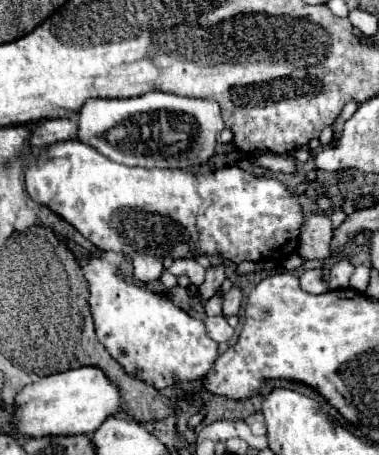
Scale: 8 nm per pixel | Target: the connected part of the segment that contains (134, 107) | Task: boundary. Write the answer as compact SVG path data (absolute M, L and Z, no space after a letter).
M153 91L135 99L89 99L77 113L75 139L115 163L187 169L215 153L215 135L223 127L217 103Z

